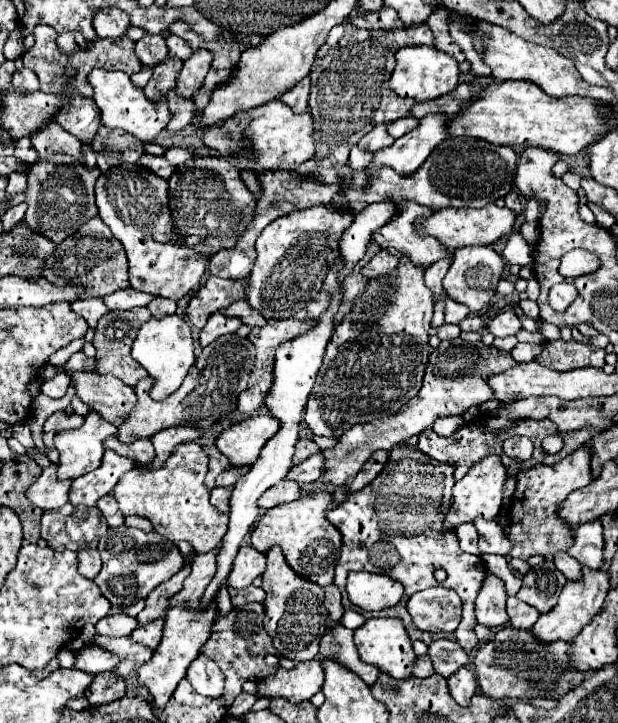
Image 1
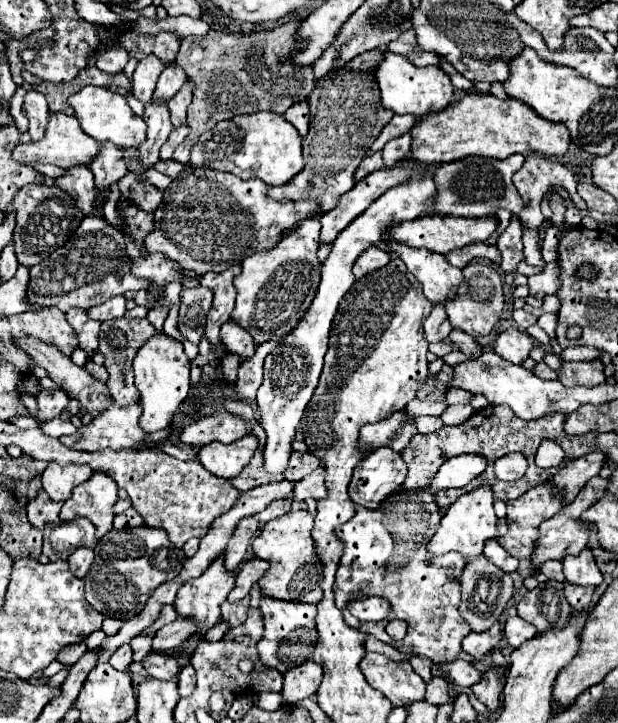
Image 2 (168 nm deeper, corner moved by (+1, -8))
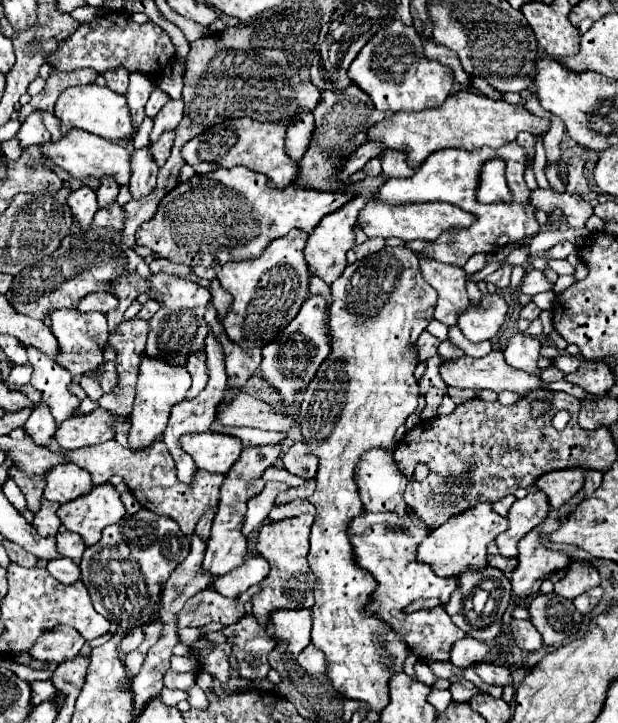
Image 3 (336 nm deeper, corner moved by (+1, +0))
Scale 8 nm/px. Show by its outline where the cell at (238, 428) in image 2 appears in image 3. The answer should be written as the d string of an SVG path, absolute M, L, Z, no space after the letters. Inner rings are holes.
M242 390L230 404L220 408L218 422L224 426L250 426L272 432L288 432L296 424L292 414L276 412L270 404L254 400Z

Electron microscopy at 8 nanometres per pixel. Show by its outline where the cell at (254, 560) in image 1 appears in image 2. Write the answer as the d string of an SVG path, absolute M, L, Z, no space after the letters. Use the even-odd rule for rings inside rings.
M250 558L250 560L244 560L238 574L236 574L236 588L228 594L228 602L238 602L242 600L254 582L258 582L264 572L268 570L268 562L266 560L260 560L260 558Z

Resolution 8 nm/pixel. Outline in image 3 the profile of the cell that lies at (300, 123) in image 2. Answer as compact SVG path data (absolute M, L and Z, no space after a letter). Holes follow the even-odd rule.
M302 112L290 126L286 134L286 152L292 160L300 162L314 132L314 116L310 112Z

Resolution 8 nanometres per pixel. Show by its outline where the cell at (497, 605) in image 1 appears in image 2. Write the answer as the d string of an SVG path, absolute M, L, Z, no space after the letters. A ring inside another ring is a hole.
M496 622L492 628L488 628L488 632L470 632L464 638L462 648L474 656L474 660L482 660L486 652L494 650L500 640L504 638L504 630L502 630L502 622Z

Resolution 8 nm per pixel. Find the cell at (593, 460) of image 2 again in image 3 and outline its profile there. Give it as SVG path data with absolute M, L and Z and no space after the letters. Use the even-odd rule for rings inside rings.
M556 470L540 476L536 480L536 488L548 496L550 508L558 510L564 502L568 502L584 484L584 470Z

